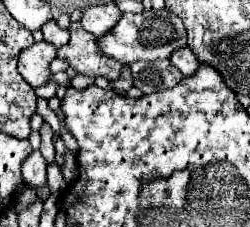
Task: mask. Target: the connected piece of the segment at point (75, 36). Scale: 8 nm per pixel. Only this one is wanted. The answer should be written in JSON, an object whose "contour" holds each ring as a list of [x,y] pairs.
{"contour":[[[72,22],[68,32],[70,42],[58,48],[58,58],[66,60],[78,74],[104,76],[110,82],[120,76],[122,64],[118,64],[118,60],[110,60],[98,48],[98,40],[90,36],[90,32],[86,32],[80,22]]]}

